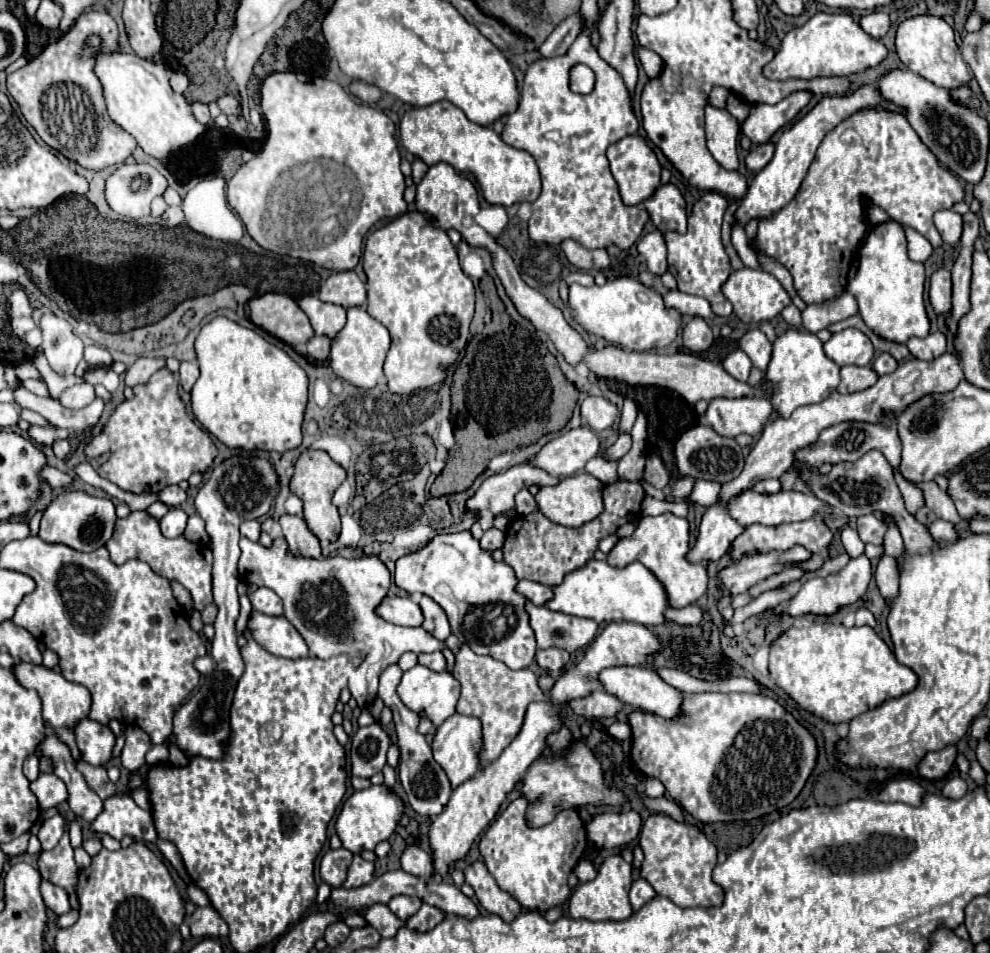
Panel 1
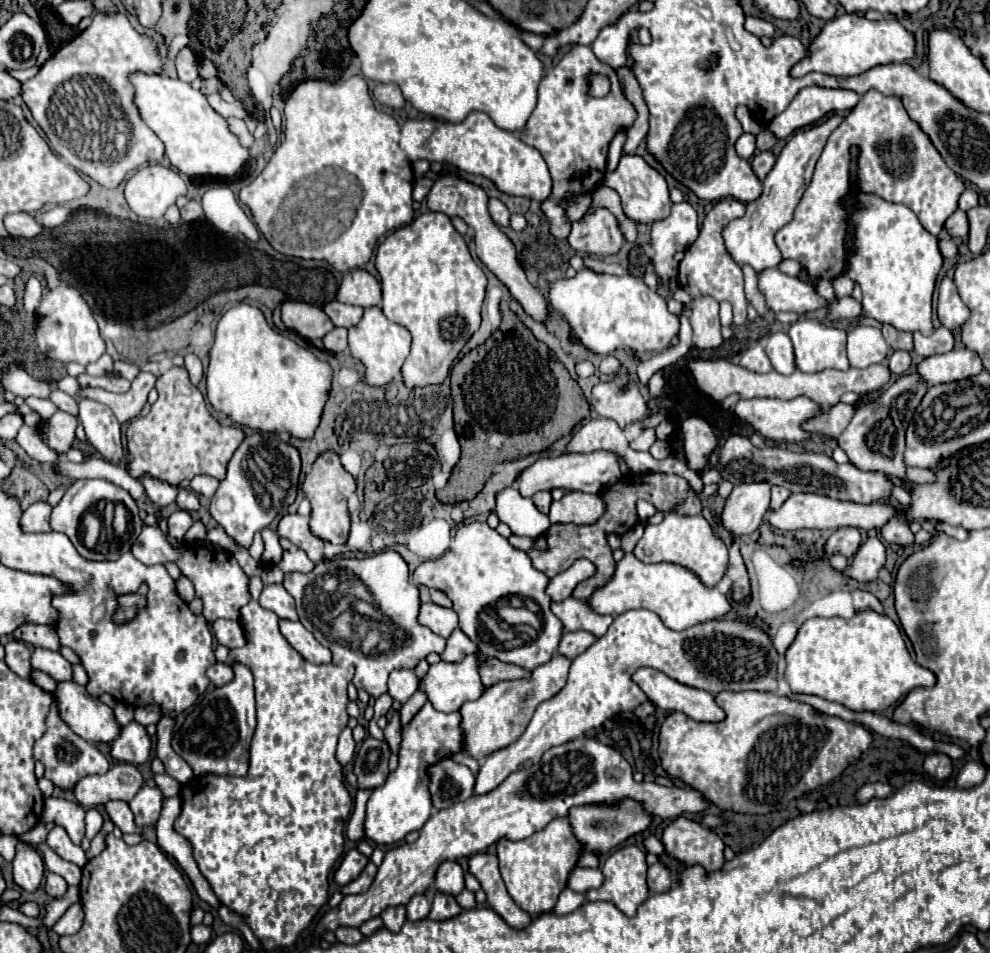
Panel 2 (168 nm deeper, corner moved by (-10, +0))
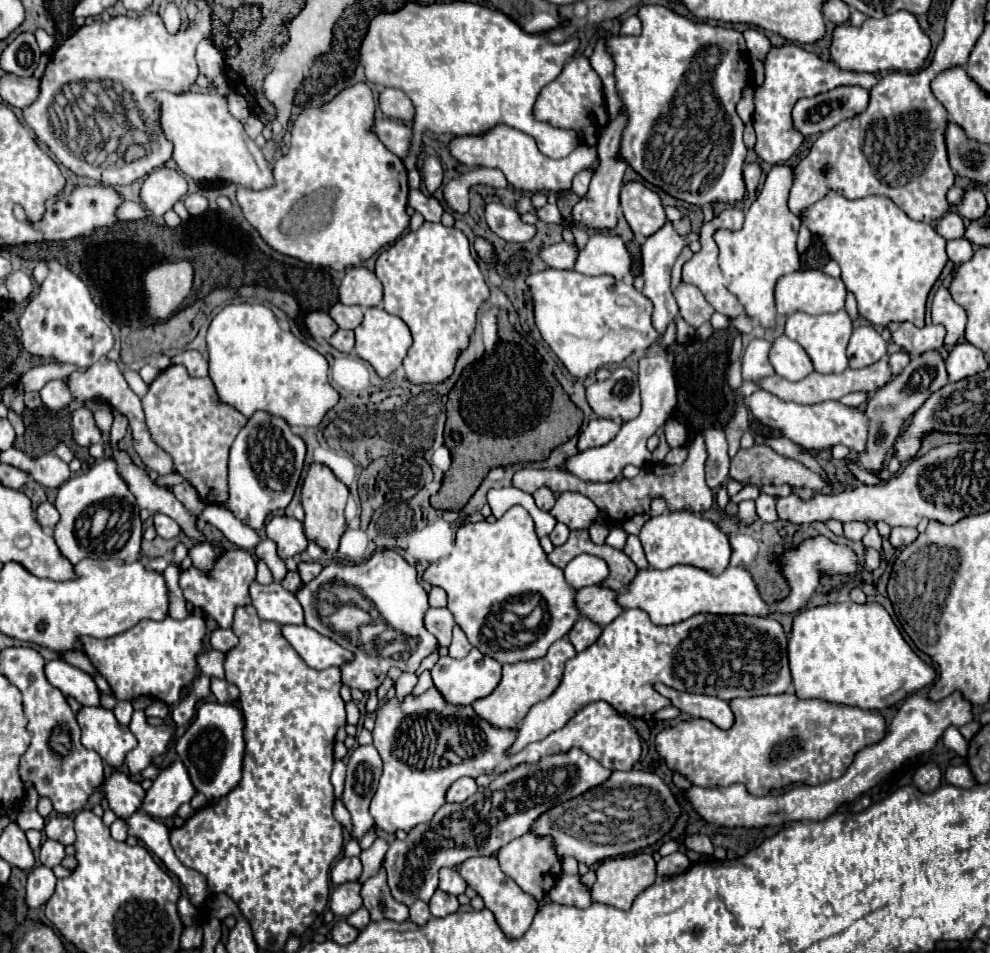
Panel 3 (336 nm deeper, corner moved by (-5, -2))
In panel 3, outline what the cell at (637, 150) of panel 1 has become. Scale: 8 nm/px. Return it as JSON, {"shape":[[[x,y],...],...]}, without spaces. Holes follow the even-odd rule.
{"shape":[[[630,180],[622,186],[620,206],[628,226],[632,228],[638,240],[648,238],[650,234],[660,230],[666,222],[660,196],[638,180]]]}

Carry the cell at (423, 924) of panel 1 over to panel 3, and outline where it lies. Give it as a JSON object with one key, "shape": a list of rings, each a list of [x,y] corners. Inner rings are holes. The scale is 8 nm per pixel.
{"shape":[[[436,890],[432,900],[430,900],[430,912],[436,916],[436,918],[444,918],[452,912],[456,912],[460,908],[456,896],[452,894],[444,894],[442,890]]]}

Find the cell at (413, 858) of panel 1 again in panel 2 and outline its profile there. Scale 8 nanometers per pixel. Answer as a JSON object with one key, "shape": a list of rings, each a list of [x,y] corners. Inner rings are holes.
{"shape":[[[445,862],[445,864],[441,864],[441,868],[437,870],[435,890],[457,896],[463,888],[465,888],[463,868],[457,862]]]}

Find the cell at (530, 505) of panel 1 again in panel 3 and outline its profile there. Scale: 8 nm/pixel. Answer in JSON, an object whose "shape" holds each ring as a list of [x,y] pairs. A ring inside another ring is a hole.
{"shape":[[[540,488],[534,492],[534,500],[536,500],[536,506],[540,506],[540,510],[550,510],[556,502],[556,496],[548,490],[548,488]]]}

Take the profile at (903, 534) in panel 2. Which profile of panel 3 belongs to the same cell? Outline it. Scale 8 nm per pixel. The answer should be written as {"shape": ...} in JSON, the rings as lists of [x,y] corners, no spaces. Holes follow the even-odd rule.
{"shape":[[[892,528],[890,532],[890,544],[894,548],[904,548],[908,544],[912,544],[918,538],[916,528]]]}

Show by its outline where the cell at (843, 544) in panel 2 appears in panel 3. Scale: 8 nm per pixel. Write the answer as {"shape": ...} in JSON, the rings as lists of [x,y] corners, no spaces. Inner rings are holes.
{"shape":[[[848,522],[848,524],[844,524],[844,534],[852,542],[860,542],[866,532],[868,532],[868,524],[864,524],[864,522]]]}

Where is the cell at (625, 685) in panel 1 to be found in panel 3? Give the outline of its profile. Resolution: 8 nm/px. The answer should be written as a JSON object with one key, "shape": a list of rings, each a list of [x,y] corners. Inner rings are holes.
{"shape":[[[656,684],[654,690],[668,698],[674,708],[678,708],[686,718],[704,718],[714,722],[718,728],[728,730],[734,724],[734,714],[728,706],[728,702],[716,698],[716,696],[704,696],[704,694],[690,694],[690,692],[678,692],[670,686]]]}

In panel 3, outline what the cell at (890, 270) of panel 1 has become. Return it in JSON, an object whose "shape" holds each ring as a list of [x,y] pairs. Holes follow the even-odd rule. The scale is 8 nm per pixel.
{"shape":[[[828,192],[820,202],[816,202],[814,206],[810,206],[808,210],[804,210],[804,214],[802,214],[802,224],[806,224],[812,234],[818,234],[818,236],[820,236],[820,240],[822,240],[824,248],[828,250],[830,258],[840,264],[840,268],[842,268],[842,280],[844,280],[846,288],[854,292],[854,296],[856,296],[856,300],[858,300],[858,312],[860,312],[862,318],[866,318],[870,324],[878,324],[878,326],[888,326],[890,322],[898,322],[898,324],[902,324],[902,322],[912,322],[914,326],[924,326],[924,312],[926,312],[928,294],[930,294],[934,282],[938,280],[938,276],[940,276],[940,272],[942,272],[942,268],[944,268],[944,264],[946,264],[946,260],[948,260],[946,250],[944,250],[946,240],[944,240],[930,224],[910,220],[910,218],[908,218],[892,200],[888,200],[888,198],[882,198],[882,196],[866,196],[866,198],[860,198],[860,200],[848,200],[848,198],[844,198],[842,194],[836,194],[836,192]]]}

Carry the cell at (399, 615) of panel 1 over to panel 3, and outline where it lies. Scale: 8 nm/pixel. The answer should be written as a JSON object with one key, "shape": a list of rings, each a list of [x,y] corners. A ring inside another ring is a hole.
{"shape":[[[430,608],[424,616],[424,626],[438,638],[440,646],[450,646],[452,628],[456,626],[456,622],[448,608]]]}

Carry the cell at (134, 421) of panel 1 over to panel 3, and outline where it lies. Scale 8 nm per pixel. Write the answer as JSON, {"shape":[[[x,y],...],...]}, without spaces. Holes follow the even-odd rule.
{"shape":[[[168,366],[162,370],[142,398],[142,406],[150,436],[172,456],[174,470],[198,490],[206,504],[224,502],[228,494],[228,450],[236,434],[244,428],[246,418],[216,398],[210,378],[190,378],[184,366]]]}

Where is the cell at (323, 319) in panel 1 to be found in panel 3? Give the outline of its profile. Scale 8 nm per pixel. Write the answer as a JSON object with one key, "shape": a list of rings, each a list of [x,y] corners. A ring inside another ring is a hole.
{"shape":[[[336,304],[330,310],[330,318],[338,324],[338,328],[346,328],[346,330],[354,330],[360,322],[362,322],[364,310],[360,306],[346,306],[346,304]]]}

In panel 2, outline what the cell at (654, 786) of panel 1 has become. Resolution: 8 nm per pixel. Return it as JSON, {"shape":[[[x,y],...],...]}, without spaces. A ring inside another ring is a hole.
{"shape":[[[685,816],[671,822],[663,832],[665,852],[685,866],[701,864],[709,872],[719,870],[725,862],[721,838],[707,826]]]}

